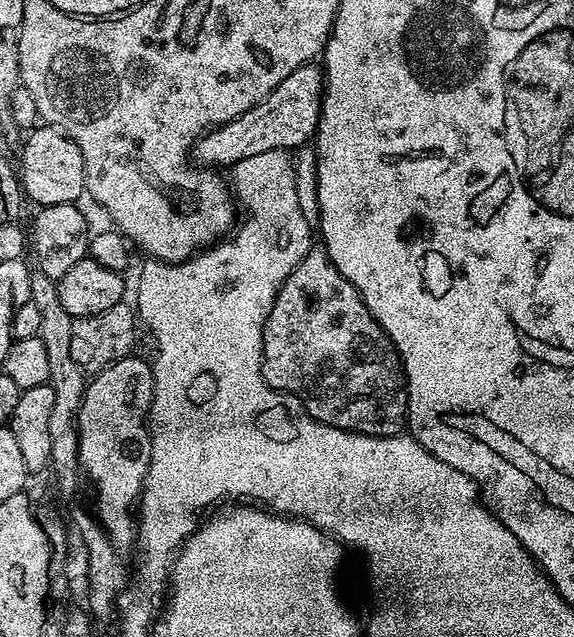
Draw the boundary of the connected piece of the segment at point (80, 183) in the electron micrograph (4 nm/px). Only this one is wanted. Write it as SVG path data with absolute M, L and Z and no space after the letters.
M35 126L25 133L22 161L17 161L18 175L22 177L22 191L27 201L47 208L57 204L72 204L83 199L86 191L84 160L76 142L72 142L57 128Z

